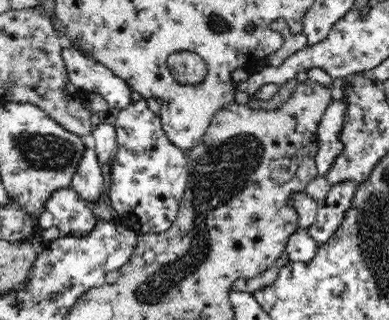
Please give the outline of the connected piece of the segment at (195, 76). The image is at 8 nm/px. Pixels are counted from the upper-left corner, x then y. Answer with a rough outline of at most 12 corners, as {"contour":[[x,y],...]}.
{"contour":[[181,51],[167,59],[176,81],[195,86],[207,74],[197,53]]}

